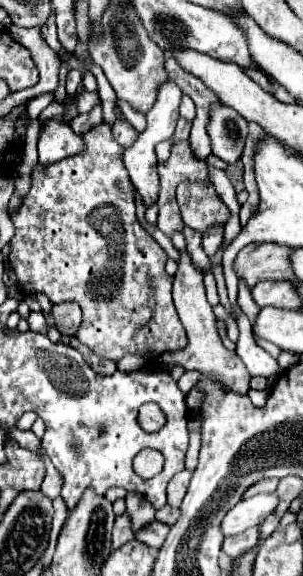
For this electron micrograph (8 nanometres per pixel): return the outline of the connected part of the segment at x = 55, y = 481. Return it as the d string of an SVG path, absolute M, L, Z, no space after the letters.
M43 450L39 452L39 458L45 464L45 480L43 480L41 492L53 500L59 496L59 490L61 490L61 474L55 470L55 466L51 466L51 460L47 458L47 454Z

